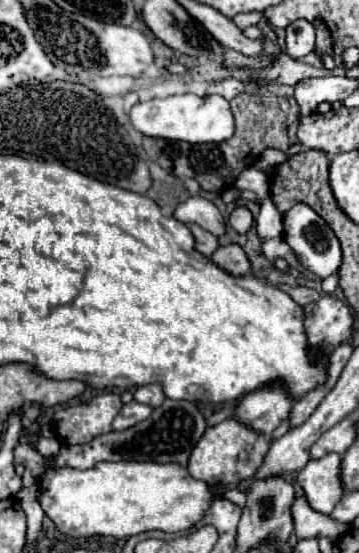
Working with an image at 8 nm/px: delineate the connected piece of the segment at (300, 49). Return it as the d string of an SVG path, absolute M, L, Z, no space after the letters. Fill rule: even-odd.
M299 19L287 27L285 53L293 59L301 59L315 49L315 29L309 21Z

